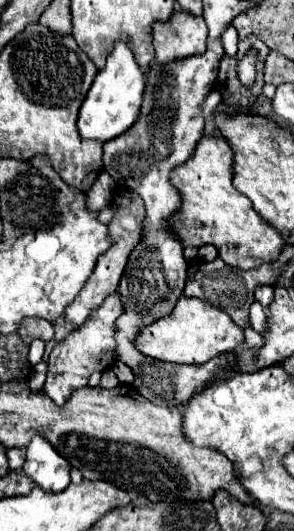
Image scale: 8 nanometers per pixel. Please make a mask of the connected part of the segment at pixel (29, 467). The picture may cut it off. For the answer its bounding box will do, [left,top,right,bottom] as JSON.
[23,437,69,493]

